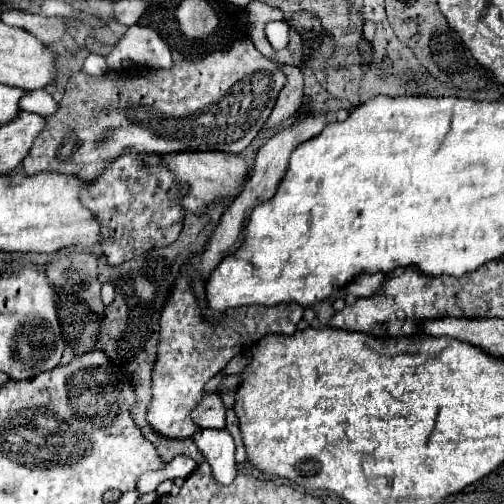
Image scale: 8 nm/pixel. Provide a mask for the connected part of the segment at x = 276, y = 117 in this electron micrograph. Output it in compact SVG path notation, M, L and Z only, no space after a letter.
M286 65L284 69L286 69L286 75L288 75L288 81L278 95L278 101L276 101L276 107L272 109L272 115L266 121L266 129L274 129L284 119L292 117L300 109L300 103L302 103L302 91L304 91L302 69L292 67L292 65Z

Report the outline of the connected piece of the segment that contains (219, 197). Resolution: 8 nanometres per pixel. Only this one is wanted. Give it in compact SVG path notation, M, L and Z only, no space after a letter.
M222 151L168 153L160 155L160 165L168 167L180 185L188 183L188 195L180 197L180 205L190 213L204 211L206 205L212 205L214 201L230 201L238 197L244 187L244 177L248 173L248 163L240 155L228 155Z

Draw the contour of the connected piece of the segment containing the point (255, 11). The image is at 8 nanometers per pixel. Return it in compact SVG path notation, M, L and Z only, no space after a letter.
M252 1L246 5L246 21L248 21L248 35L252 39L252 43L258 47L258 51L264 57L272 59L272 45L266 41L266 31L264 27L268 25L268 21L274 21L278 17L282 17L284 13L280 9L274 9L270 5Z

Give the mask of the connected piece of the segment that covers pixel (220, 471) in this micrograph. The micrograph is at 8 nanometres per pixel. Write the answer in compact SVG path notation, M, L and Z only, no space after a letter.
M202 429L192 437L212 467L212 475L220 485L230 485L236 476L234 439L226 429Z

